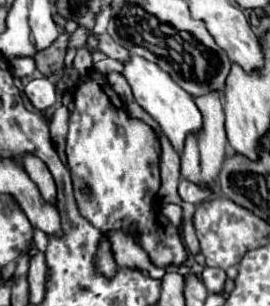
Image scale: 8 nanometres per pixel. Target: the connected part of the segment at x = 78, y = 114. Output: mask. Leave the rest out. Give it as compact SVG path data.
M92 71L82 81L74 93L74 111L70 113L68 123L68 141L66 141L66 155L68 167L74 181L74 195L80 213L102 233L108 229L122 229L134 235L134 239L148 251L152 263L156 267L170 267L182 265L186 261L186 247L180 241L180 235L174 225L156 209L154 197L160 189L160 179L154 179L154 195L150 195L150 167L154 167L154 175L160 175L160 143L154 131L142 123L132 119L126 113L126 105L118 99L114 89L108 85L106 77Z

